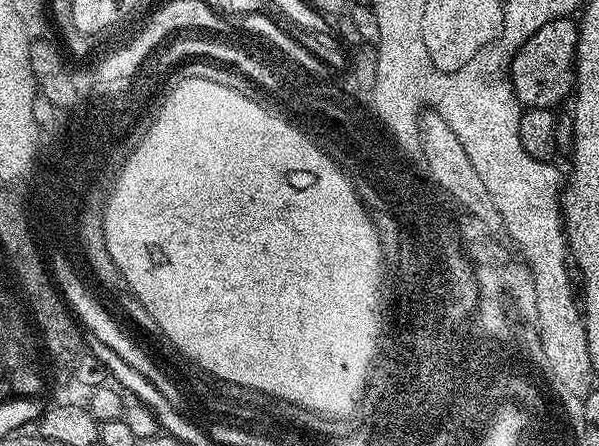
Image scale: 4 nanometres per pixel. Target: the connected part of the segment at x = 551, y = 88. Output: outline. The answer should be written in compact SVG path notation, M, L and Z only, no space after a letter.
M548 23L537 39L529 39L529 47L519 48L509 67L509 81L522 108L549 108L553 99L561 99L569 87L569 63L573 63L573 27L569 23Z

